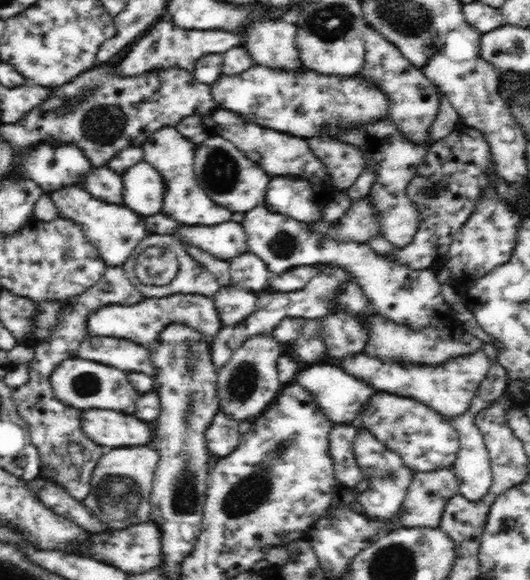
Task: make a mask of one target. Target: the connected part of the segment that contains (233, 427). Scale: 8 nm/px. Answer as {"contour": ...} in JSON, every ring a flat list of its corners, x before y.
{"contour":[[219,410,206,429,206,445,216,458,228,456,241,442,239,422]]}

